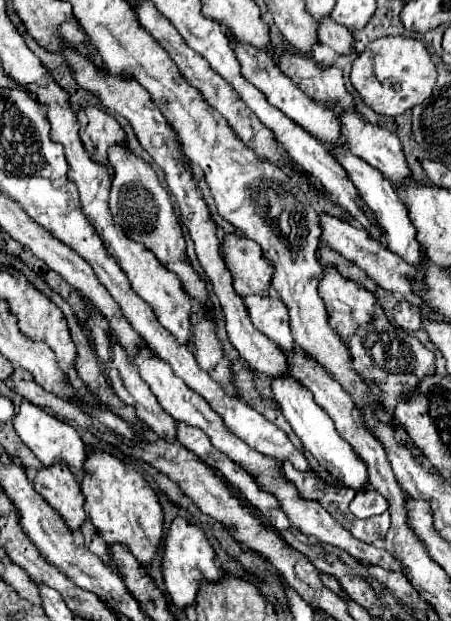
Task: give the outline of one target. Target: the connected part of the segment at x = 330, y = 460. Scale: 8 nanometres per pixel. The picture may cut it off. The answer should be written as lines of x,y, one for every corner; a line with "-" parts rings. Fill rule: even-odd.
287,374
271,378
271,390
273,390
273,398
275,398
281,414
287,418
289,426
299,436
299,440
303,442
305,450
309,450
319,460
319,464
323,468
327,468
331,472
331,476
337,478
341,484
345,484
349,488
355,488
355,490
361,490
363,482
367,480
367,466
365,466
365,462
355,454
351,444
347,444
339,436
339,432
333,426
333,420
315,402
311,392
297,378
287,376

